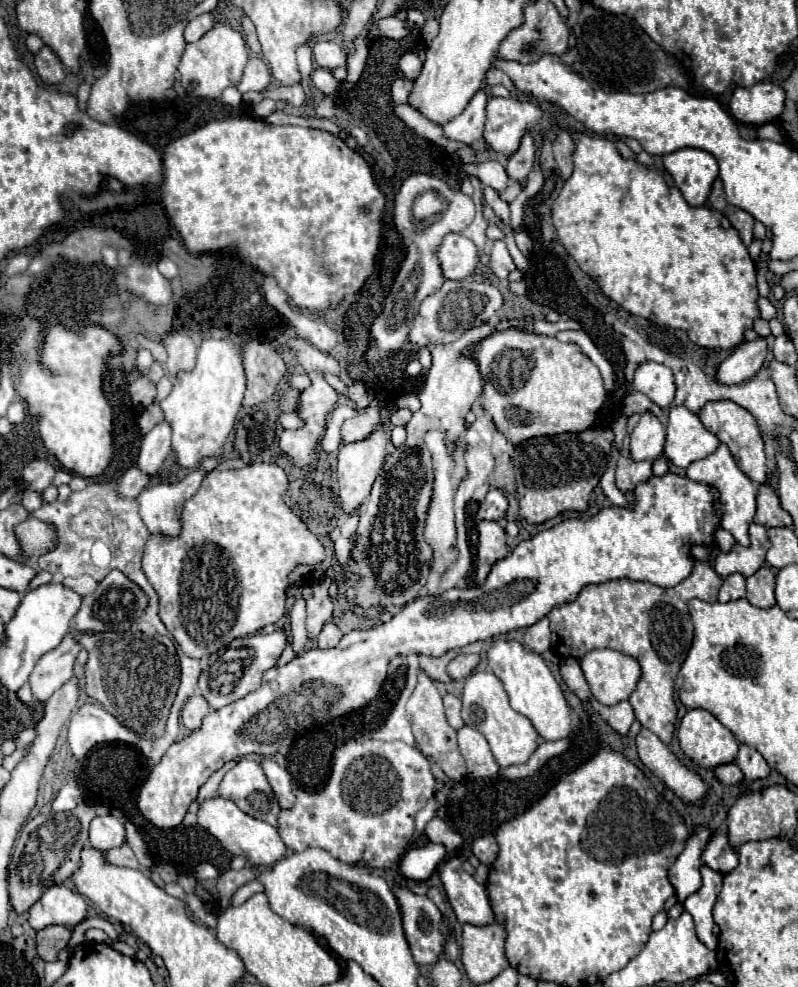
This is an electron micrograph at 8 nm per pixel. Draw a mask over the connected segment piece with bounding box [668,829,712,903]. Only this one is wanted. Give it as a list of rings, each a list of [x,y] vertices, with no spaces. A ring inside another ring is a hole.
[[[698,829],[698,833],[686,841],[684,851],[676,857],[674,865],[668,871],[668,879],[670,879],[672,887],[676,889],[678,903],[684,903],[686,897],[690,897],[692,893],[696,893],[702,887],[700,855],[702,855],[704,843],[710,839],[710,835],[712,835],[710,829]]]

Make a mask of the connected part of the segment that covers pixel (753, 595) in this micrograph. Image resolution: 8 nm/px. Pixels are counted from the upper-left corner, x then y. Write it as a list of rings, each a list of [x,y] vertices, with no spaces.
[[[760,567],[754,575],[746,577],[746,599],[756,607],[772,607],[776,603],[774,599],[774,583],[776,575],[770,567]]]

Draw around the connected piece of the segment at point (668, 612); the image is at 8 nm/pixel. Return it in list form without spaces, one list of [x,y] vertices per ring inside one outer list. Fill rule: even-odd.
[[[694,559],[692,573],[676,587],[658,587],[654,583],[630,581],[630,579],[616,579],[600,585],[586,585],[580,591],[576,601],[556,607],[548,613],[550,629],[552,629],[552,651],[560,659],[580,659],[592,649],[614,649],[634,657],[642,667],[642,675],[630,697],[634,715],[644,729],[656,733],[664,743],[670,743],[674,737],[674,723],[678,715],[678,707],[674,703],[674,681],[692,645],[692,619],[688,615],[686,603],[694,597],[702,601],[716,601],[720,585],[722,585],[722,577],[706,561],[698,561],[698,559]]]

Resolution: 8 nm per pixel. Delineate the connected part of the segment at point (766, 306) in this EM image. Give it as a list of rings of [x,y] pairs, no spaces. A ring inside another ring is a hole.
[[[760,297],[758,307],[760,307],[760,317],[762,317],[762,319],[770,321],[770,319],[774,319],[774,317],[776,317],[776,307],[774,307],[774,305],[772,305],[768,299]]]

